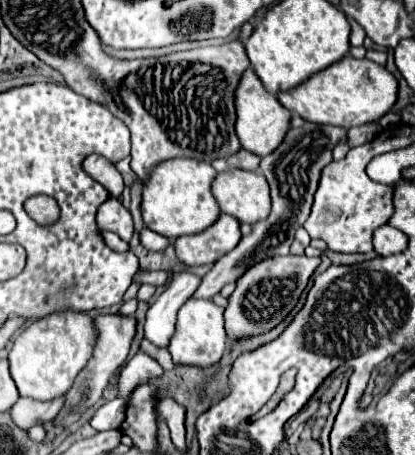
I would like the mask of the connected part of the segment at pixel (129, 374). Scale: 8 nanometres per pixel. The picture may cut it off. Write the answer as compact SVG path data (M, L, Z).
M137 352L121 370L119 396L127 402L135 386L141 386L153 378L159 378L161 374L163 374L163 368L157 364L157 360L153 360L143 352Z

